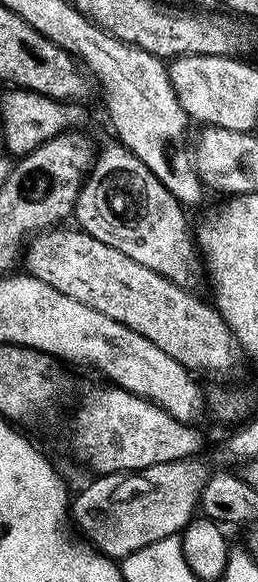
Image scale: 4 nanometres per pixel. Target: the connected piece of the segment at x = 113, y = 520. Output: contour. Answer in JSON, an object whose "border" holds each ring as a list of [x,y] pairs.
{"border":[[[188,458],[156,464],[153,469],[155,480],[151,474],[143,472],[108,472],[96,475],[95,481],[76,500],[74,497],[74,523],[76,520],[80,530],[88,536],[86,539],[92,549],[102,552],[116,562],[137,550],[149,547],[150,544],[160,544],[163,540],[178,537],[196,515],[199,496],[203,492],[203,485],[207,483],[209,469],[201,461],[199,458]]]}

